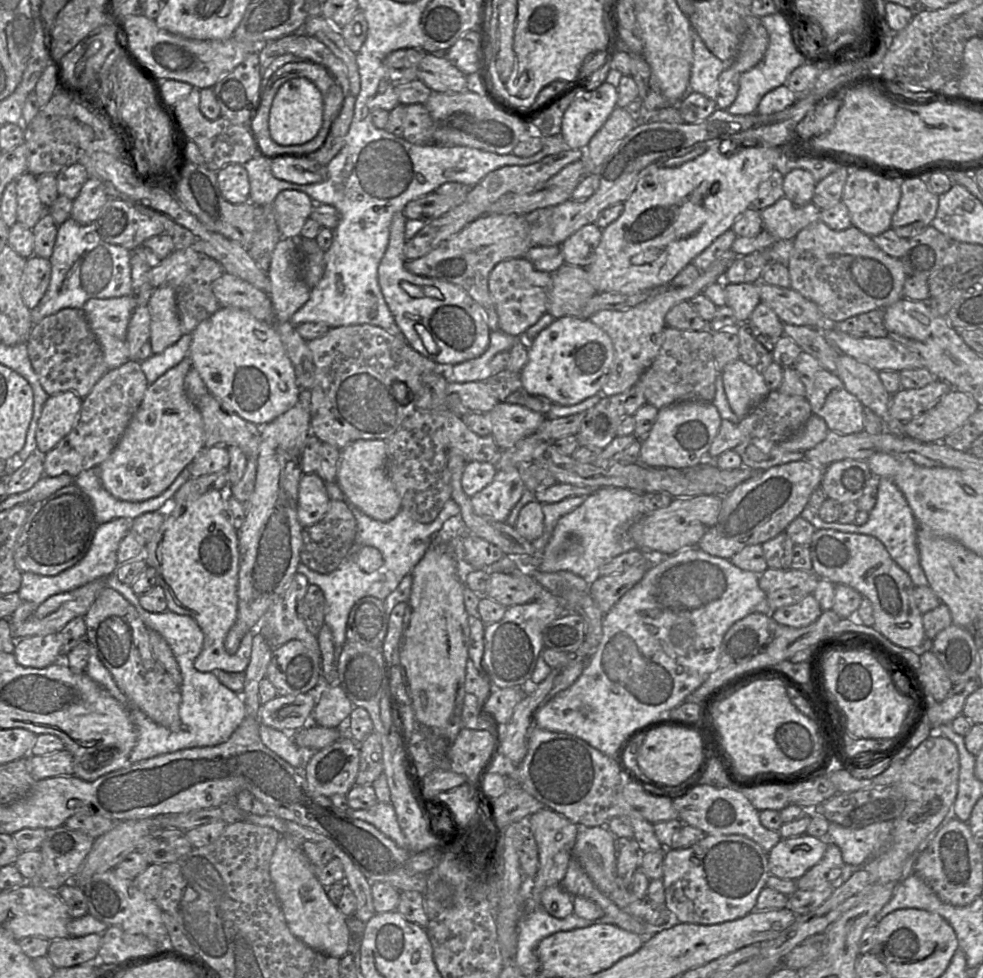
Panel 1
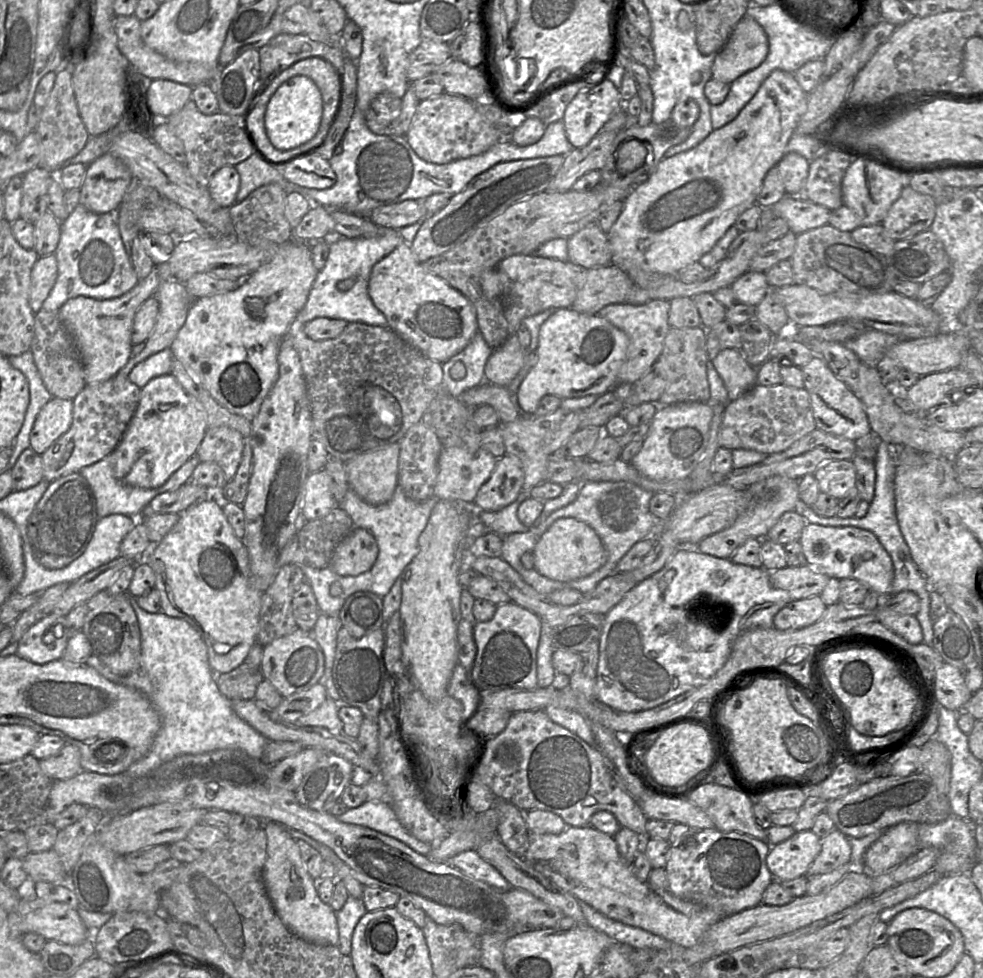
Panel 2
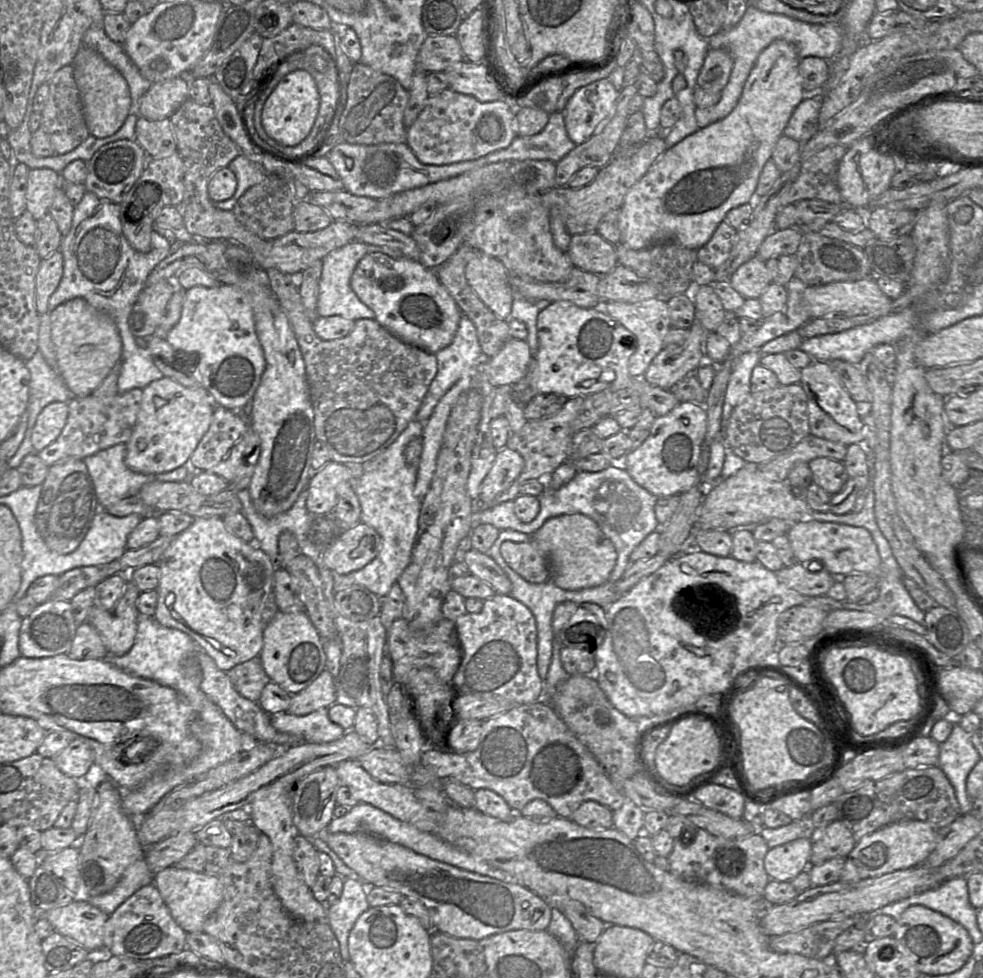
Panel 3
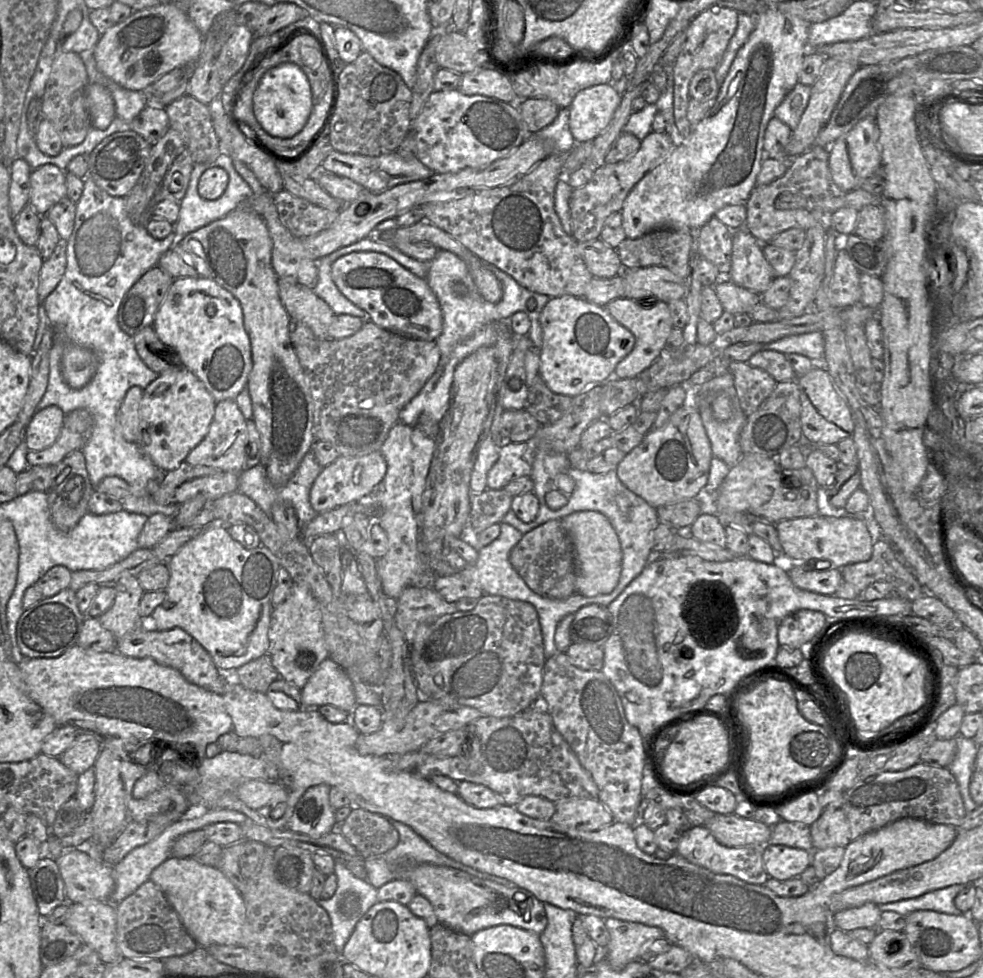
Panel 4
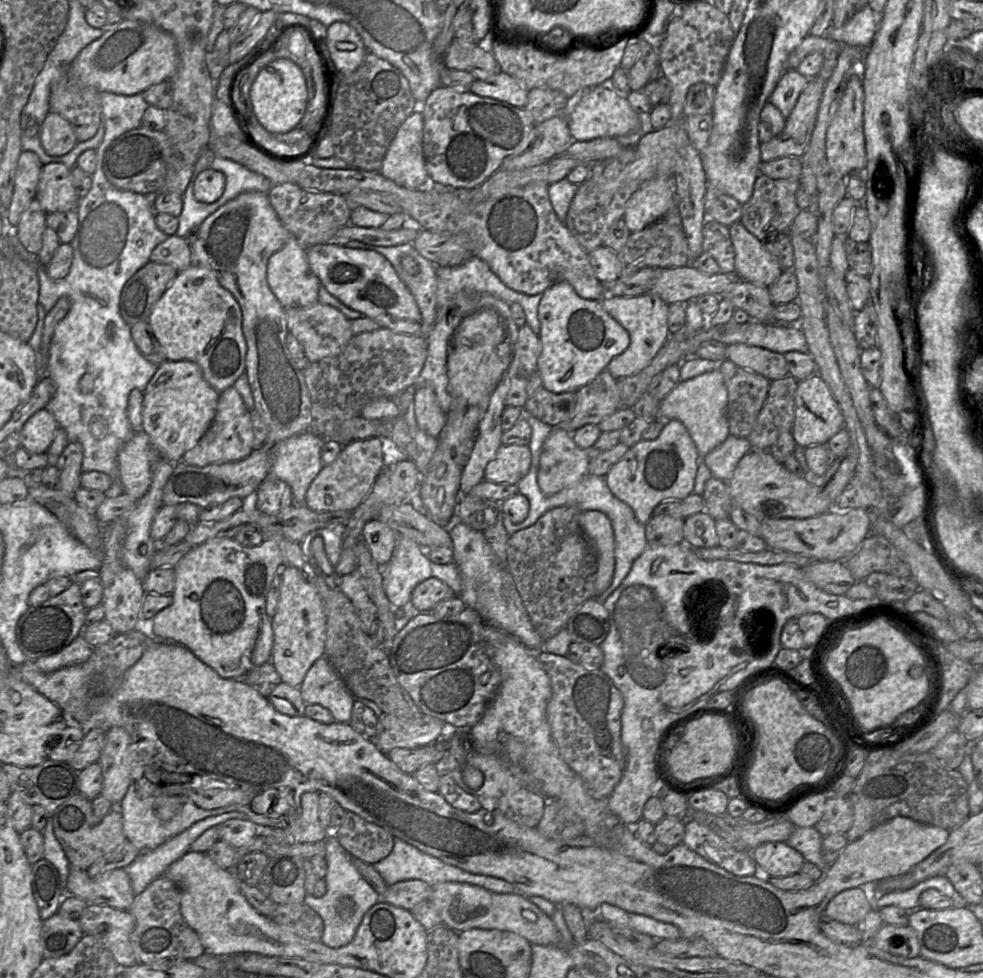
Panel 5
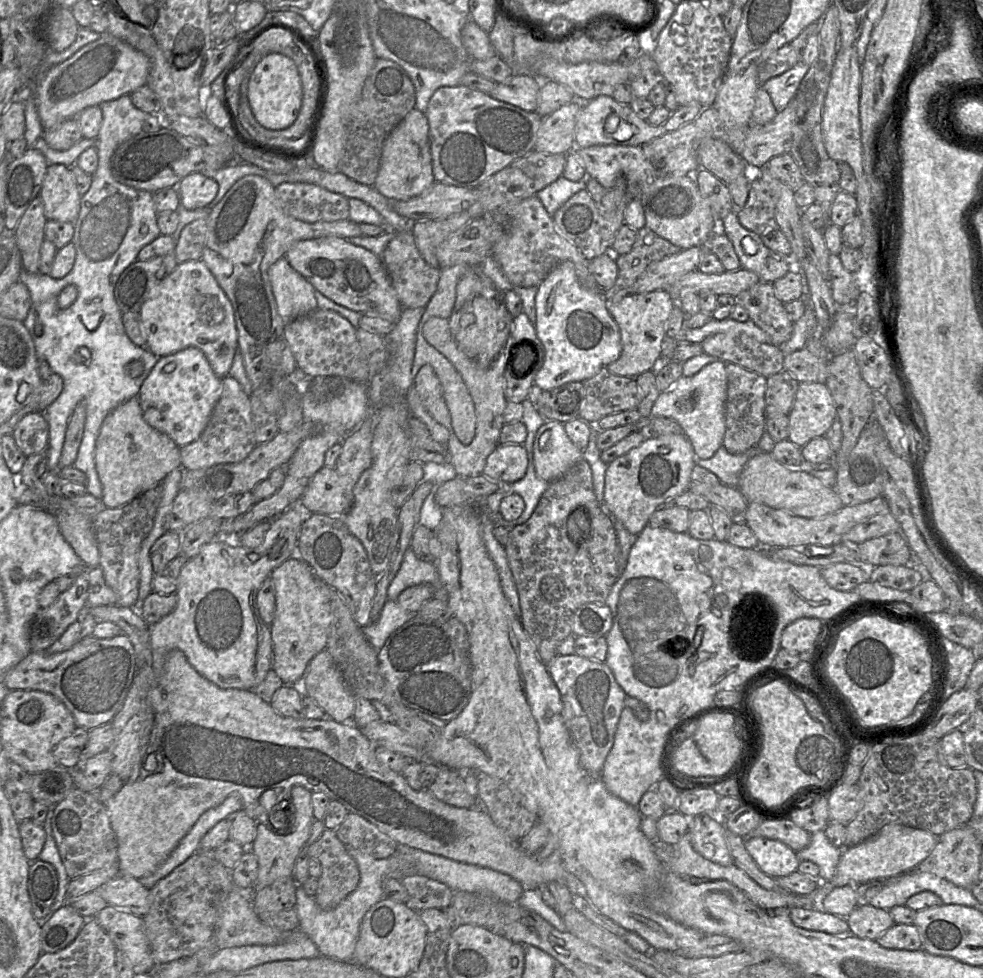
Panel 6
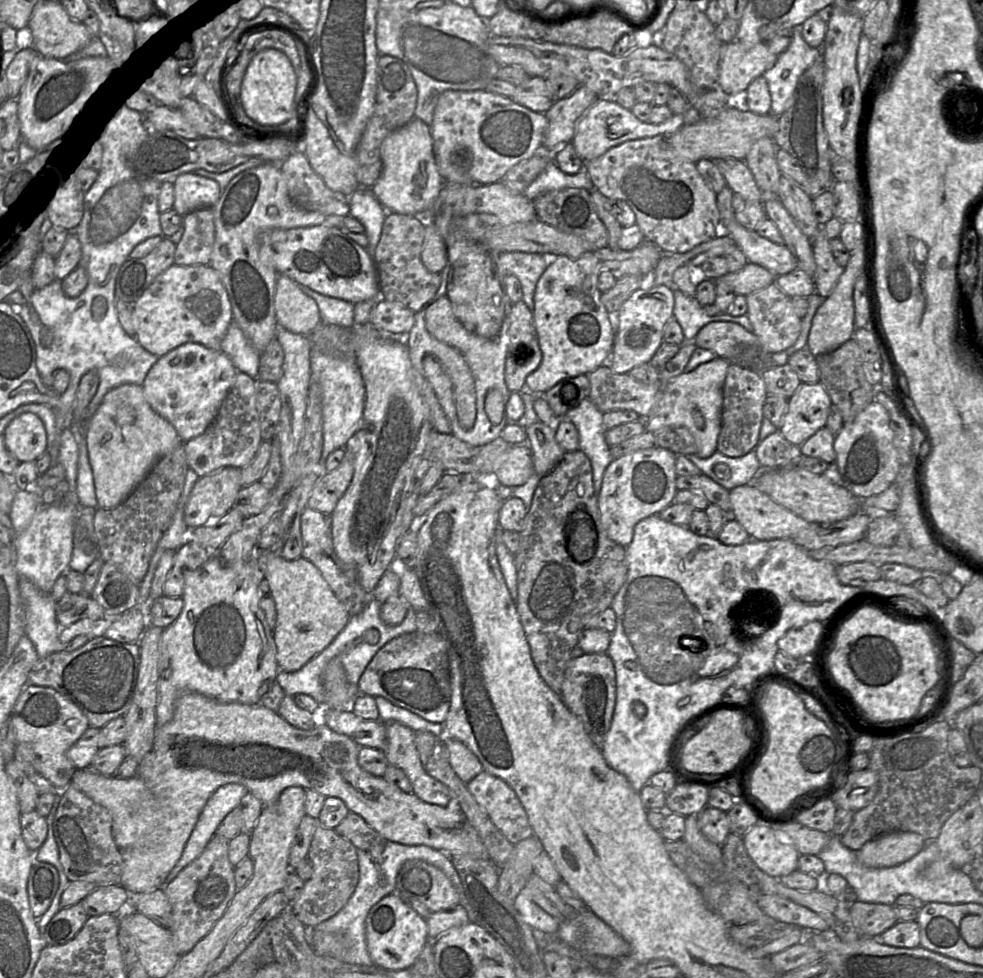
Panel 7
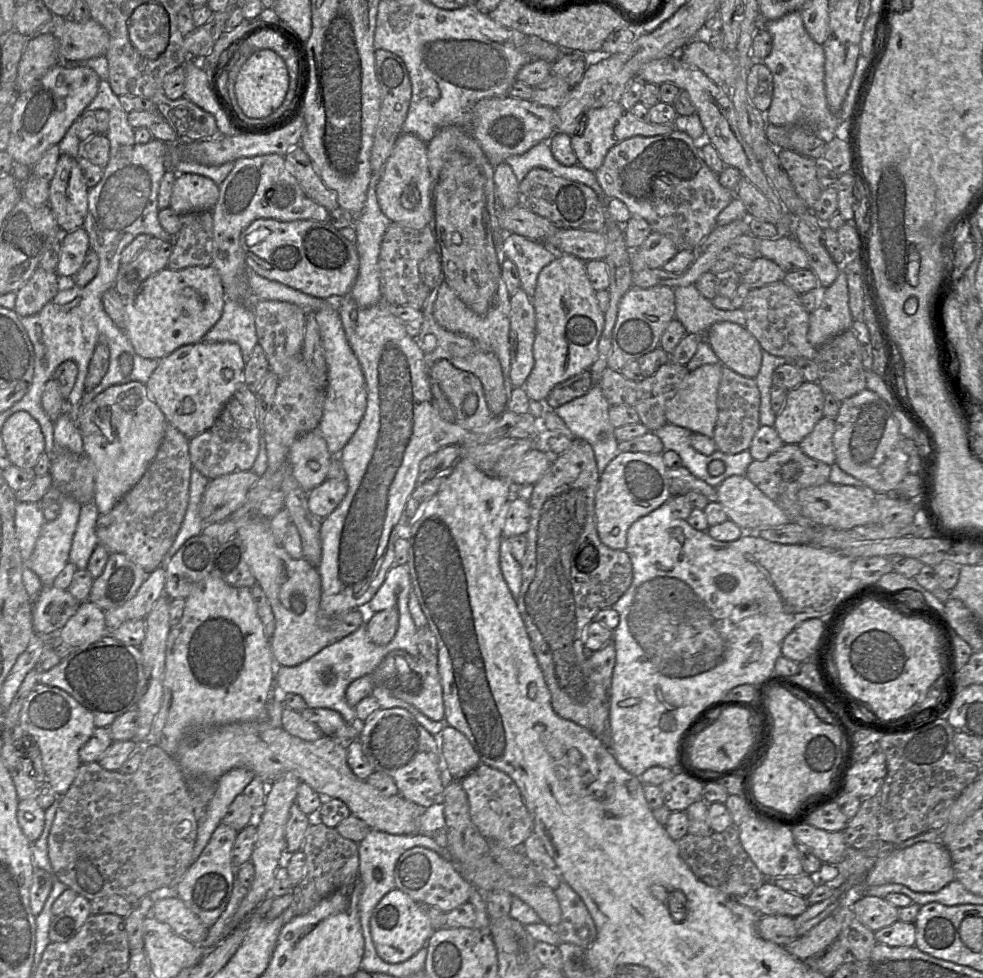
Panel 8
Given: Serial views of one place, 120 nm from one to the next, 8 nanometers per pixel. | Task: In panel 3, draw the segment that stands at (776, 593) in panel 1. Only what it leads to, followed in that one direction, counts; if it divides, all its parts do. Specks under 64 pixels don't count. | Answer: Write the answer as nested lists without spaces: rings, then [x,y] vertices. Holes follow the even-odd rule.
[[[802,564],[783,567],[776,572],[779,582],[803,596],[824,596],[836,581],[836,577],[829,572],[811,573]]]

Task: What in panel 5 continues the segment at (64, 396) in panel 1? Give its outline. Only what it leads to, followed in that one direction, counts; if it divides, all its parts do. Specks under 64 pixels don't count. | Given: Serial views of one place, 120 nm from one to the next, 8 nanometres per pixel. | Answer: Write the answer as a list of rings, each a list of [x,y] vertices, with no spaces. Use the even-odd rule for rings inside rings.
[[[46,408],[41,409],[24,424],[21,446],[31,453],[45,453],[52,444],[58,428],[54,415]]]

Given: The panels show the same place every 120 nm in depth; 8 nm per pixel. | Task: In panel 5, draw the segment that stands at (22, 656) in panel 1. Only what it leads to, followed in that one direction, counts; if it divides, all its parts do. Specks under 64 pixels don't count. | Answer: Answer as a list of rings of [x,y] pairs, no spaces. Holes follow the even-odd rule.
[[[72,582],[63,592],[43,603],[30,606],[17,625],[17,641],[29,660],[57,653],[67,647],[85,627],[86,608],[82,602],[81,584]]]

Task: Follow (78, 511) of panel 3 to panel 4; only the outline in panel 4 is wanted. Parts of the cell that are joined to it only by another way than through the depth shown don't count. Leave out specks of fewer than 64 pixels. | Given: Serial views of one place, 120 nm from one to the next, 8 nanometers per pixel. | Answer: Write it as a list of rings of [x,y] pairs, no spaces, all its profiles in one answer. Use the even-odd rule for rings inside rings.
[[[74,450],[54,466],[53,482],[46,492],[50,519],[54,527],[62,532],[71,531],[79,520],[89,512],[88,501],[93,491],[83,452]]]

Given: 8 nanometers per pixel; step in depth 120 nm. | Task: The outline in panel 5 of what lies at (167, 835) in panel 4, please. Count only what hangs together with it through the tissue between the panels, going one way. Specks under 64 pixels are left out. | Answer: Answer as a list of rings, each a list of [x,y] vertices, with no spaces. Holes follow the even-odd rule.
[[[231,811],[200,820],[183,832],[170,838],[158,847],[143,851],[124,869],[129,875],[135,895],[143,892],[155,879],[161,877],[167,868],[190,851],[191,844],[207,829],[230,819],[248,819],[240,811]]]

